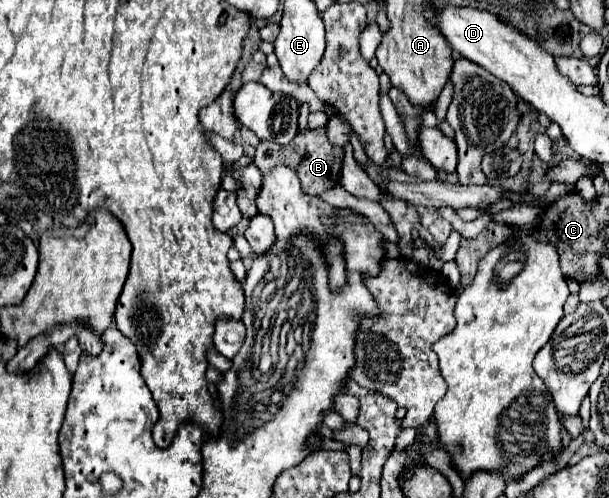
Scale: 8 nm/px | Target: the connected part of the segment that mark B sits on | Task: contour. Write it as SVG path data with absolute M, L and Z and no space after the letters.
M324 127L310 131L306 129L304 133L298 133L290 145L276 145L274 141L262 141L256 149L254 155L254 165L266 175L270 173L276 165L286 165L296 171L298 179L302 181L302 189L308 195L322 195L324 191L332 189L340 181L340 167L342 167L342 149L332 149L324 137Z

